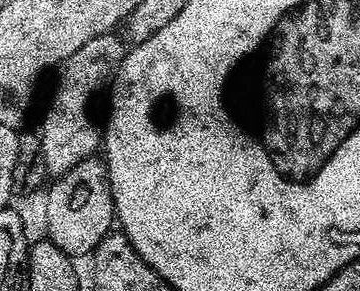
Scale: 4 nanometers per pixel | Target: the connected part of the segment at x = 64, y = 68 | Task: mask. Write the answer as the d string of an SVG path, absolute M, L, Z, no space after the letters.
M114 31L101 34L99 39L85 42L81 50L73 50L69 58L58 65L59 81L55 84L55 93L51 96L51 105L47 108L47 113L43 116L43 133L39 136L39 152L41 163L44 166L46 175L51 178L58 178L73 170L79 162L94 157L101 148L101 124L95 121L95 99L99 96L99 91L106 89L112 83L113 77L119 71L119 63L125 55L123 48L124 37L115 36Z

